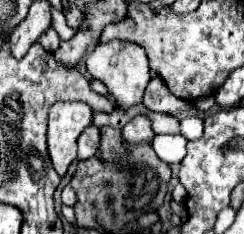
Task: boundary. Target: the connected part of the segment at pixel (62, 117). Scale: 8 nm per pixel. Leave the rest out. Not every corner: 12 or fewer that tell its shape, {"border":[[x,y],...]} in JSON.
{"border":[[56,102],[48,116],[48,154],[58,176],[76,158],[92,124],[84,102]]}

